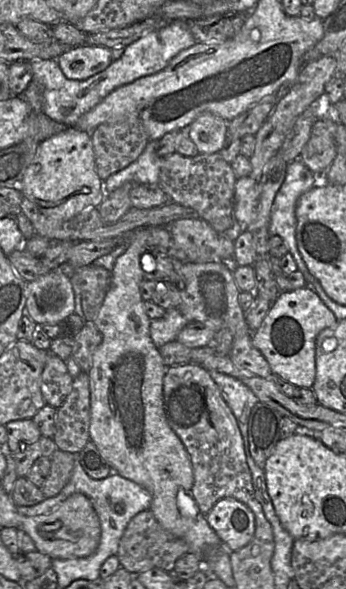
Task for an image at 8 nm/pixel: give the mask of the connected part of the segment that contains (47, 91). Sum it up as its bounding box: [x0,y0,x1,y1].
[31,20,196,127]

